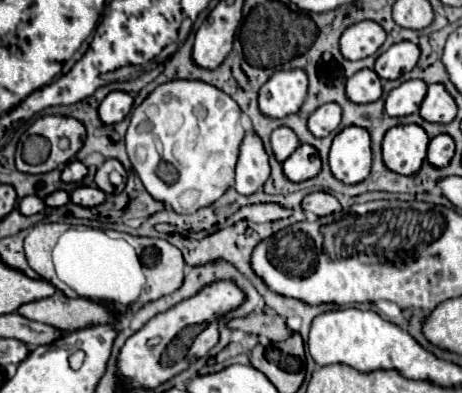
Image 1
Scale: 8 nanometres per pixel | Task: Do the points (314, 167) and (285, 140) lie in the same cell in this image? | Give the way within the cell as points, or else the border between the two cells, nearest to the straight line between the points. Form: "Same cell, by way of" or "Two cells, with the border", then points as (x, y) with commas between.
Two cells, with the border (282, 162), (285, 162), (293, 154), (293, 151), (295, 151), (295, 149), (299, 147), (300, 143)

